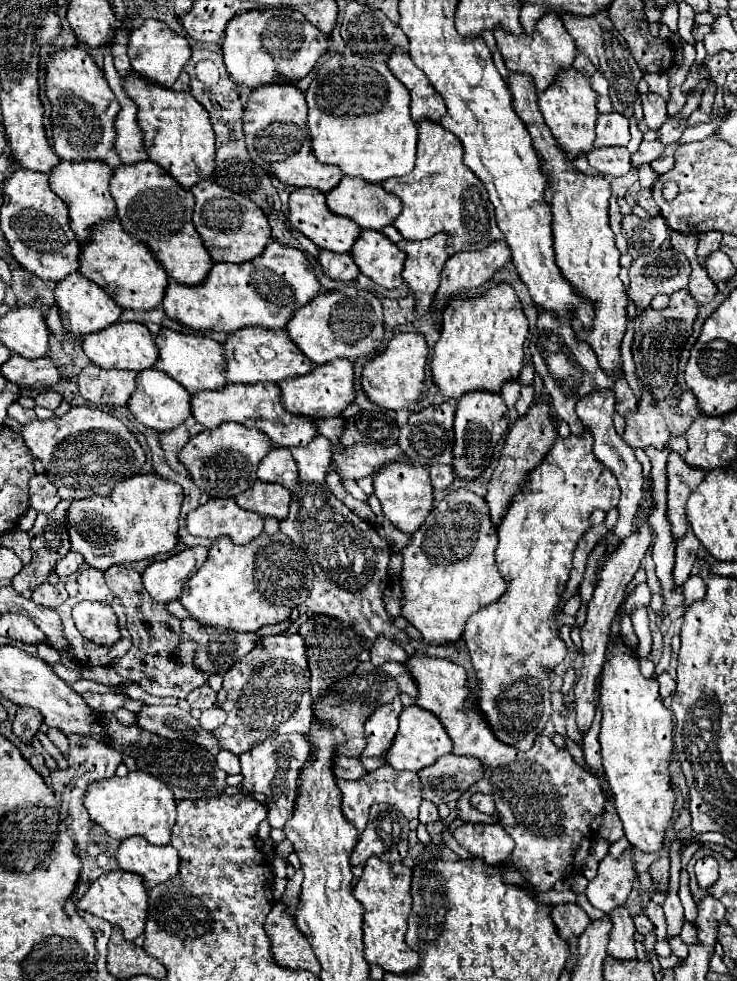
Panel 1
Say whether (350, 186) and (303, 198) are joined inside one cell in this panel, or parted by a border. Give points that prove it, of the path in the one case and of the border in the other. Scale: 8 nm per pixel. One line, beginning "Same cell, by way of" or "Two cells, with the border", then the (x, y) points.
Two cells, with the border (326, 194), (326, 202), (329, 209), (332, 209), (333, 213), (337, 215), (352, 219), (359, 227), (362, 227), (362, 230)

